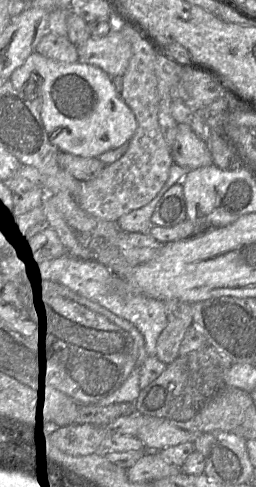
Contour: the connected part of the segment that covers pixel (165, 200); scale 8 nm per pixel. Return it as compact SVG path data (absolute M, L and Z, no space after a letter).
M180 179L164 192L152 214L153 225L170 227L187 219L183 185L184 182Z

